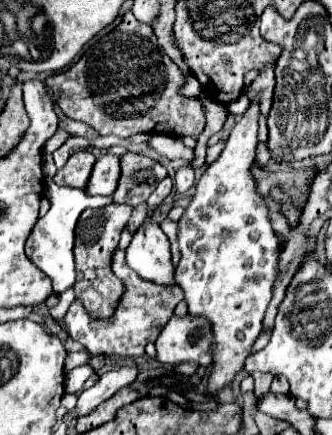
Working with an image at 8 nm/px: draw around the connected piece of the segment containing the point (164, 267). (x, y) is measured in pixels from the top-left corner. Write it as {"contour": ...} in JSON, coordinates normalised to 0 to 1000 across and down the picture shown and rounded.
{"contour":[[[446,506],[404,533],[380,570],[386,611],[434,644],[524,653],[524,611],[512,602],[512,556],[482,515]]]}

